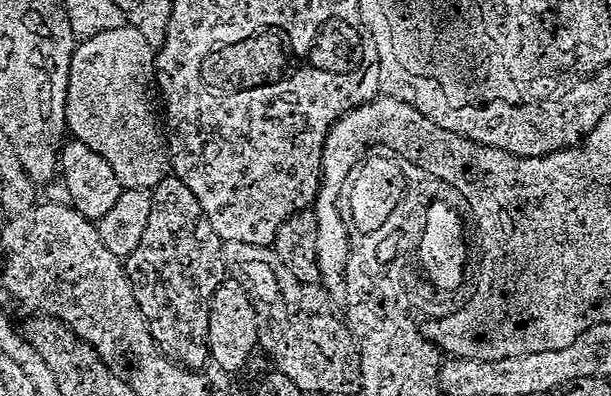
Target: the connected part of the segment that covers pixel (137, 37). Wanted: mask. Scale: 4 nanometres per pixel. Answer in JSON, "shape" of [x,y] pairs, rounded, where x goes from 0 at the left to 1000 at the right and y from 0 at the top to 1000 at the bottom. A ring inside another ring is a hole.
{"shape":[[[213,66],[188,68],[133,96],[119,116],[111,222],[108,225],[108,295],[105,308],[116,348],[134,356],[169,396],[187,427],[198,475],[250,475],[277,439],[278,414],[272,351],[265,321],[255,313],[255,280],[249,273],[255,205],[255,129],[252,111],[226,73]]]}

